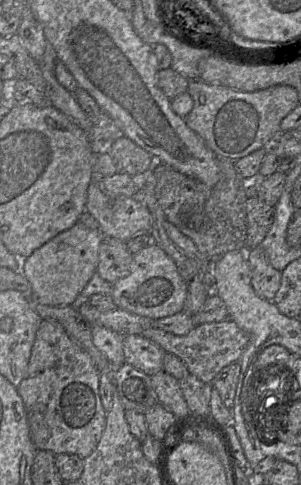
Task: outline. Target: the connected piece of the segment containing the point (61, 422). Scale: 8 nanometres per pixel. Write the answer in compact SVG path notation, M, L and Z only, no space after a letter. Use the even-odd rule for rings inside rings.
M43 319L35 336L27 371L17 387L27 413L30 436L38 450L74 454L82 459L96 448L105 428L106 411L100 393L100 373L89 354L54 320Z

